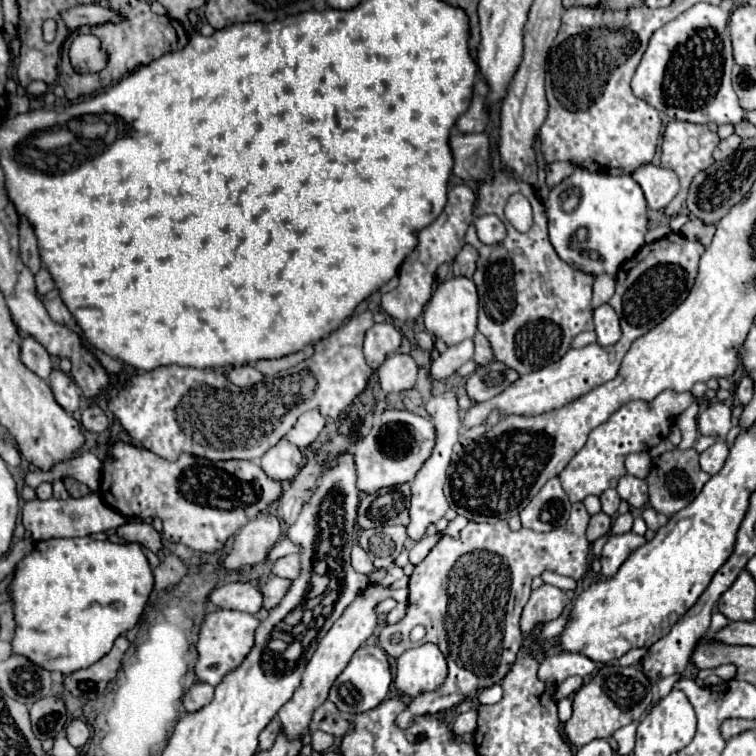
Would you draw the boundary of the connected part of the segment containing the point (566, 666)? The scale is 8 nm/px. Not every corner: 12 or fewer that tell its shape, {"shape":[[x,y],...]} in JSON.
{"shape":[[584,654],[548,656],[538,670],[544,682],[588,676],[596,662]]}

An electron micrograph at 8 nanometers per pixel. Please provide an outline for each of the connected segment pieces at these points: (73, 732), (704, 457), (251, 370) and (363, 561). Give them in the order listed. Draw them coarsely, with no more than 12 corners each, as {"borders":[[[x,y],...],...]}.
{"borders":[[[72,720],[66,728],[68,742],[76,748],[90,738],[84,720]],[[716,442],[700,454],[700,466],[714,476],[728,458],[728,446]],[[252,364],[232,368],[228,378],[236,386],[252,386],[264,378]],[[358,544],[352,546],[352,566],[366,576],[376,570]]]}

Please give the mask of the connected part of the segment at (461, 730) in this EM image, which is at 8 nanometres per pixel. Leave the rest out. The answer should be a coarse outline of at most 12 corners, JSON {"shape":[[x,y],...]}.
{"shape":[[464,712],[456,718],[452,732],[456,736],[472,734],[476,712]]}

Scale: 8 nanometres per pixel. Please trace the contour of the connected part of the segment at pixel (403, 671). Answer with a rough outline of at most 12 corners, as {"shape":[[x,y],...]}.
{"shape":[[438,646],[398,658],[396,688],[416,698],[446,680]]}

